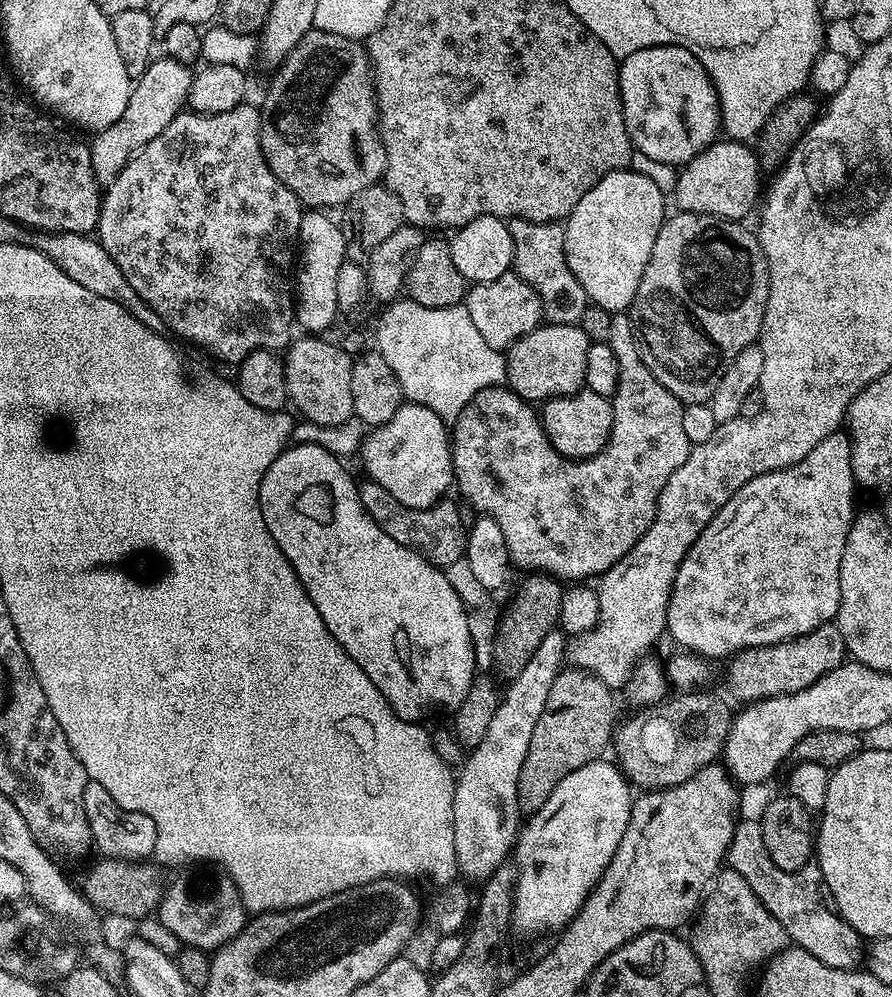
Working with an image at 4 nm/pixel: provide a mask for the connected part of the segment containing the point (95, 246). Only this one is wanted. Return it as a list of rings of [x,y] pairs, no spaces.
[[[36,232],[33,237],[30,240],[31,247],[46,254],[46,258],[55,262],[67,276],[74,278],[78,286],[86,286],[86,290],[98,294],[98,298],[110,298],[110,302],[118,302],[118,306],[122,306],[122,310],[130,310],[130,314],[134,314],[134,318],[138,318],[142,326],[150,326],[150,330],[158,333],[165,331],[162,318],[158,318],[158,314],[154,314],[154,310],[150,310],[150,306],[146,306],[146,302],[138,298],[134,286],[126,282],[126,274],[118,270],[118,262],[114,262],[114,258],[106,254],[99,239],[82,232]]]

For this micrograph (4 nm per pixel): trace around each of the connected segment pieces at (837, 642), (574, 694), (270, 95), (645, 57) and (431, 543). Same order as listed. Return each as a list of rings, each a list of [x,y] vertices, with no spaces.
[[[829,622],[792,640],[767,644],[761,648],[745,648],[743,652],[735,653],[728,668],[728,684],[740,702],[798,694],[798,690],[806,690],[806,686],[818,682],[818,678],[834,670],[837,664],[845,663],[845,660],[842,634],[834,622]]]
[[[568,666],[554,678],[554,686],[550,686],[550,698],[546,698],[546,707],[542,710],[542,718],[538,718],[538,726],[534,726],[534,734],[530,734],[530,750],[526,750],[526,762],[522,762],[522,774],[518,774],[518,806],[521,813],[531,814],[546,806],[546,798],[554,794],[554,786],[566,778],[566,774],[574,774],[582,766],[601,759],[604,752],[609,751],[614,740],[614,725],[617,723],[616,700],[613,689],[607,688],[592,672],[583,668]]]
[[[311,30],[275,72],[260,108],[260,149],[272,173],[300,198],[301,205],[312,210],[339,209],[354,194],[362,194],[372,184],[381,183],[388,159],[380,140],[376,82],[372,79],[367,47],[359,40]]]
[[[663,44],[623,57],[619,65],[624,121],[636,152],[669,166],[683,166],[702,150],[716,143],[722,132],[720,96],[716,93],[716,85],[704,69],[703,59],[697,53],[680,44]]]
[[[365,479],[363,483],[359,485],[362,506],[370,518],[374,518],[374,522],[378,522],[378,526],[386,530],[390,538],[394,538],[394,542],[414,550],[437,566],[447,566],[465,555],[466,521],[460,517],[454,501],[441,498],[428,508],[407,508],[402,506],[402,502],[390,498],[390,494],[386,494],[378,482]]]

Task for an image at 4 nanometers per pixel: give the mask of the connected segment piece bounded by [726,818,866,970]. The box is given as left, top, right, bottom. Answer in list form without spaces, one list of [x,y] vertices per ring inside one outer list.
[[[741,819],[734,830],[734,838],[728,847],[727,867],[732,868],[746,882],[750,882],[750,890],[758,894],[762,906],[782,922],[789,941],[795,947],[806,950],[818,958],[826,966],[834,966],[834,970],[859,969],[862,957],[866,952],[866,944],[862,937],[840,917],[839,912],[830,903],[824,887],[824,879],[820,866],[810,862],[797,872],[787,872],[778,866],[766,854],[766,842],[762,842],[762,830],[759,819]]]

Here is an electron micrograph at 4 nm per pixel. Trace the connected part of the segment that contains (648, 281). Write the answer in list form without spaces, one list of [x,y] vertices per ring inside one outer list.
[[[677,211],[675,215],[665,219],[654,242],[642,282],[638,282],[638,294],[630,315],[636,326],[640,353],[646,366],[650,366],[650,374],[684,404],[702,404],[712,399],[723,372],[735,356],[760,339],[764,311],[768,309],[768,263],[766,254],[757,251],[756,264],[752,264],[752,256],[744,249],[744,244],[751,240],[753,243],[753,233],[751,236],[748,232],[740,232],[736,236],[733,221],[693,212]]]

